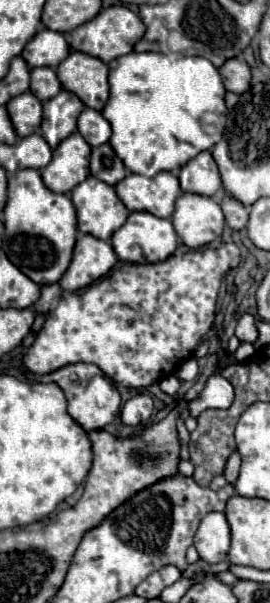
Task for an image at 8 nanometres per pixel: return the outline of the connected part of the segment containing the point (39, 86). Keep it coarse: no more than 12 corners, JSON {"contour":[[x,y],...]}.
{"contour":[[51,67],[31,69],[31,89],[47,101],[61,91]]}

